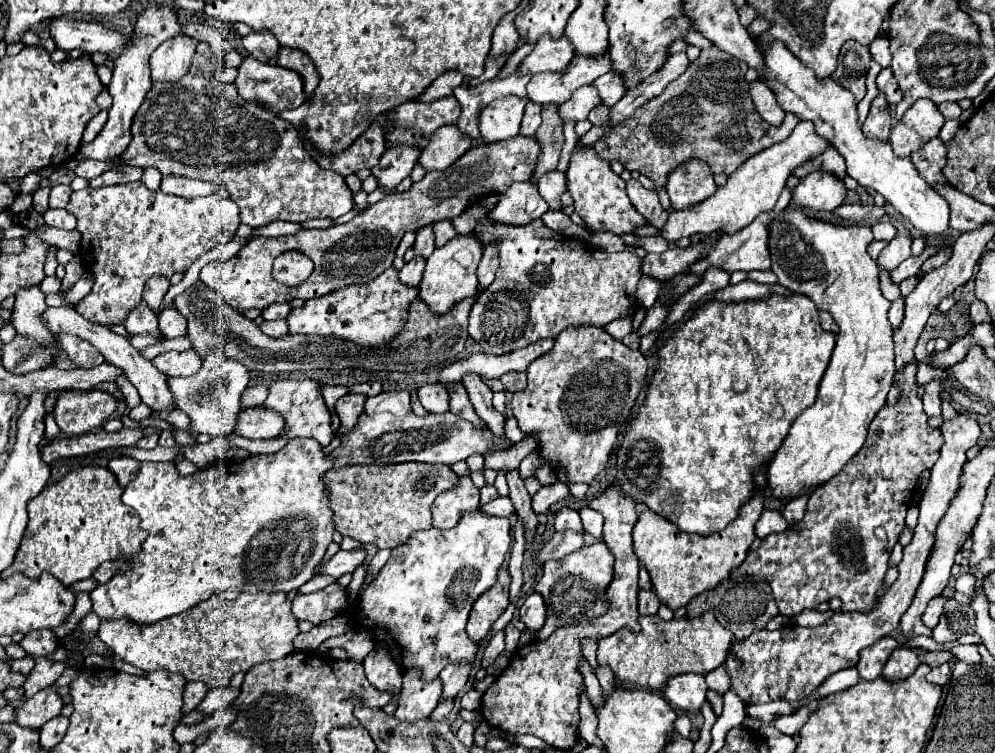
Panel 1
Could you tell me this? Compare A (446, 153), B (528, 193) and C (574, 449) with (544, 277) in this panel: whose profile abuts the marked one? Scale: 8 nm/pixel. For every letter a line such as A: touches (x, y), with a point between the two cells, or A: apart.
A: apart
B: touches (510, 224)
C: touches (578, 327)

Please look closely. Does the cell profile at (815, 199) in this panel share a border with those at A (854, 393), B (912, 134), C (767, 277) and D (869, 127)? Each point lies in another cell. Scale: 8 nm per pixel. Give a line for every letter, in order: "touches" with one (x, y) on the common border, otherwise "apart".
A: touches (798, 209)
B: apart
C: apart
D: apart

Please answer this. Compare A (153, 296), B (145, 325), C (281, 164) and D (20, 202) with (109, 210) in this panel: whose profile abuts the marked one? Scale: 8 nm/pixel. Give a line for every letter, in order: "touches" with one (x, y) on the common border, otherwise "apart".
A: touches (147, 281)
B: touches (132, 311)
C: touches (237, 207)
D: apart

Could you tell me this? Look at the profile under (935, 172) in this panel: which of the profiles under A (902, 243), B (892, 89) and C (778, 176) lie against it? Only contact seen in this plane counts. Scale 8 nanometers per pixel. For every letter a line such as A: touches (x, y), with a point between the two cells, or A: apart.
A: apart
B: apart
C: apart

